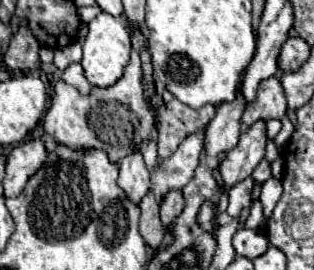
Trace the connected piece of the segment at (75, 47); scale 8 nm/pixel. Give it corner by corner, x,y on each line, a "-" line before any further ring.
74,41
72,45
56,51
56,55
54,55
54,65
64,71
70,63
76,63
76,61
80,61
80,59
82,59
82,45
80,45
78,41

